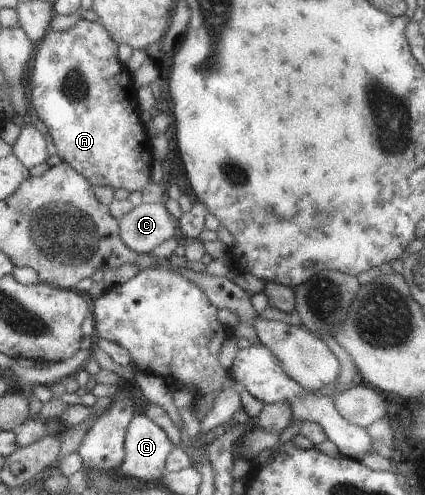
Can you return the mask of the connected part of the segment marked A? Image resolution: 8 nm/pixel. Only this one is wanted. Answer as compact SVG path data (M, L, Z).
M79 19L74 25L62 31L48 30L41 40L35 44L32 53L33 62L31 62L31 80L29 88L29 106L35 110L34 118L40 120L44 129L48 130L51 140L55 146L55 154L68 164L77 174L80 174L87 182L93 185L112 186L114 190L124 188L129 192L133 190L143 190L149 180L149 169L153 161L151 157L150 137L146 134L145 126L139 121L139 110L136 105L135 91L131 80L131 72L122 65L116 57L118 44L107 34L107 31L97 22L90 22L86 19Z

